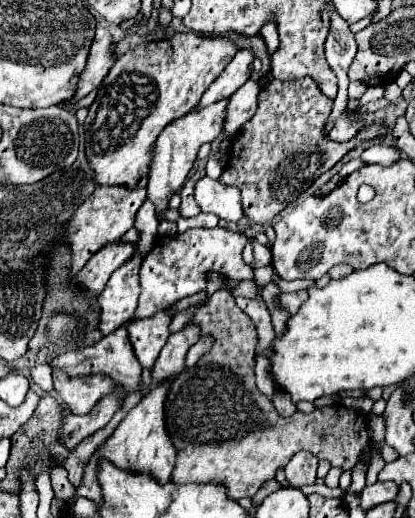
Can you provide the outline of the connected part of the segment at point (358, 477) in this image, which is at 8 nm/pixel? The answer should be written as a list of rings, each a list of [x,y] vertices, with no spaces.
[[[358,466],[352,470],[352,484],[350,484],[350,488],[344,490],[344,494],[348,494],[348,492],[360,494],[362,492],[362,488],[366,486],[366,470],[368,470],[368,466]]]

